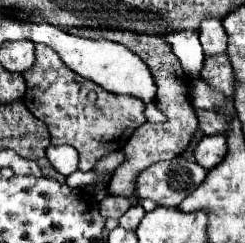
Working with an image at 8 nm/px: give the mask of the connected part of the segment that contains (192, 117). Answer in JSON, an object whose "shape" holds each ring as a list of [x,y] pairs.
{"shape":[[[70,29],[68,33],[78,35],[78,37],[86,37],[86,39],[108,39],[108,41],[116,41],[126,45],[130,51],[134,51],[150,69],[158,93],[156,93],[156,107],[166,115],[164,123],[144,123],[140,125],[132,137],[128,139],[128,143],[122,147],[126,161],[114,171],[110,183],[108,183],[108,193],[114,197],[126,197],[130,199],[132,205],[136,205],[140,199],[136,195],[136,177],[140,171],[144,171],[146,167],[150,167],[156,161],[164,161],[164,159],[174,159],[182,153],[182,149],[188,147],[190,137],[196,131],[198,119],[196,113],[190,105],[190,89],[188,89],[188,77],[184,75],[178,57],[174,57],[170,45],[166,45],[166,41],[158,35],[142,35],[142,33],[134,33],[134,31],[118,31],[118,29]]]}

